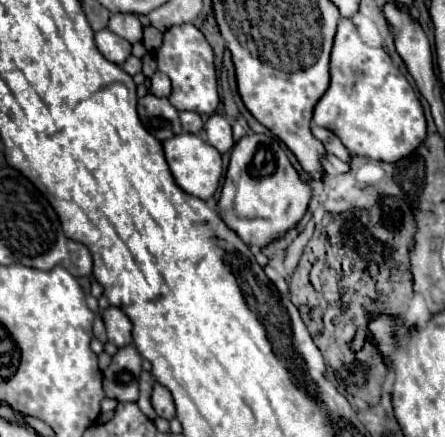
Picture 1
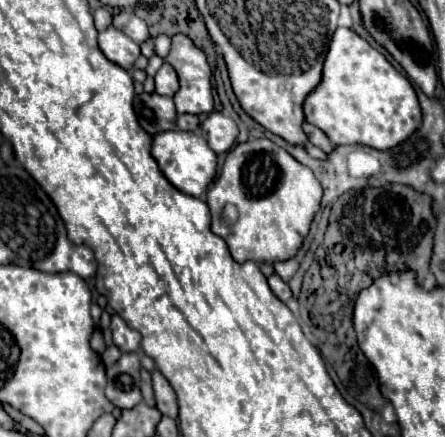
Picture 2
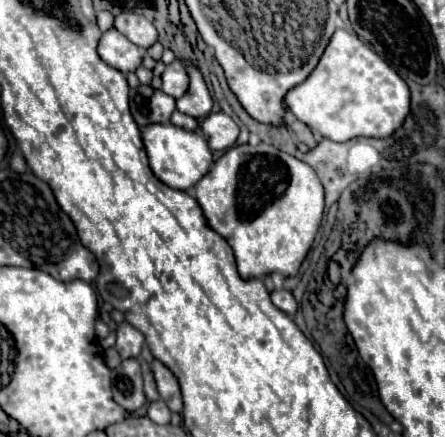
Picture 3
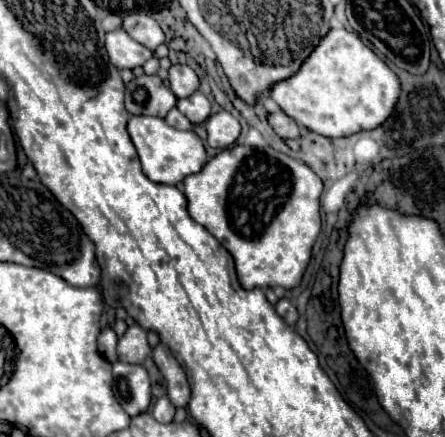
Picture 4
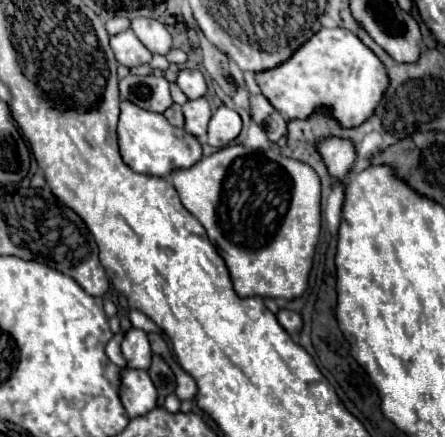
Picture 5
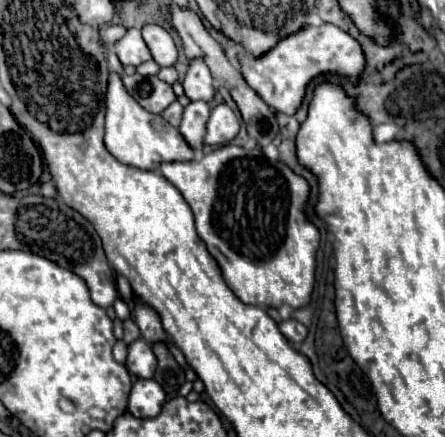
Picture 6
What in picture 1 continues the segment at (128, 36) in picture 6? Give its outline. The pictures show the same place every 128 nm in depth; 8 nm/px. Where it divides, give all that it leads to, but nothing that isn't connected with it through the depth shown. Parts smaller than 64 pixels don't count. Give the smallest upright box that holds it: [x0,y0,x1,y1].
[94,28,132,66]

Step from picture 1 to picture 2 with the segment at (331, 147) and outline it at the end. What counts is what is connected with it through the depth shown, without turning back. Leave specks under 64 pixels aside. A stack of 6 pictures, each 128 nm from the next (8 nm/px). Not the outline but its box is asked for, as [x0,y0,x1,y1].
[304,122,334,152]

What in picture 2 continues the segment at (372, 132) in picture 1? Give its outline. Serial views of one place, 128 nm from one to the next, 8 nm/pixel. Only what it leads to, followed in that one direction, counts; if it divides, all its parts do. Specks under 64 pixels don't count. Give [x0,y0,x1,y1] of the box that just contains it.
[304,28,422,150]

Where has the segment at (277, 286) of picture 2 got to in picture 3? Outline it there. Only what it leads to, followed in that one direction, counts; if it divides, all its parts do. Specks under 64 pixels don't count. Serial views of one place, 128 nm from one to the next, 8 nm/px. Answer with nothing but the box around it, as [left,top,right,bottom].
[272,290,298,316]

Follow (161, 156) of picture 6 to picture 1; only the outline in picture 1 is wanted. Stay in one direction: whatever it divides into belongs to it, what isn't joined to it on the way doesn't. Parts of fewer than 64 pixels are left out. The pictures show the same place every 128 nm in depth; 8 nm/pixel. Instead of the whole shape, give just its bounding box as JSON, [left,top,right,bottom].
[162,132,222,200]

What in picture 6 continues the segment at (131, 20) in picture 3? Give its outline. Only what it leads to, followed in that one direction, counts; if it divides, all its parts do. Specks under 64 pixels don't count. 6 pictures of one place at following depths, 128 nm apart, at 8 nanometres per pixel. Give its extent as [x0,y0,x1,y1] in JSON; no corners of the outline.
[142,24,178,66]

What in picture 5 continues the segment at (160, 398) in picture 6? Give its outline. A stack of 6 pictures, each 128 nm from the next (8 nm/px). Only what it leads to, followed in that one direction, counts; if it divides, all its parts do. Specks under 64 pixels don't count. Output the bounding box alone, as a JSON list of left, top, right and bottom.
[120,368,156,418]

